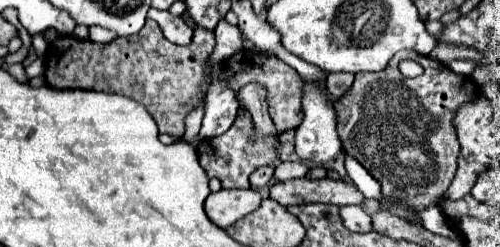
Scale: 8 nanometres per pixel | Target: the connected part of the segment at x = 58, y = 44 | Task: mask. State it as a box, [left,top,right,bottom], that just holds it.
[47,19,215,137]

